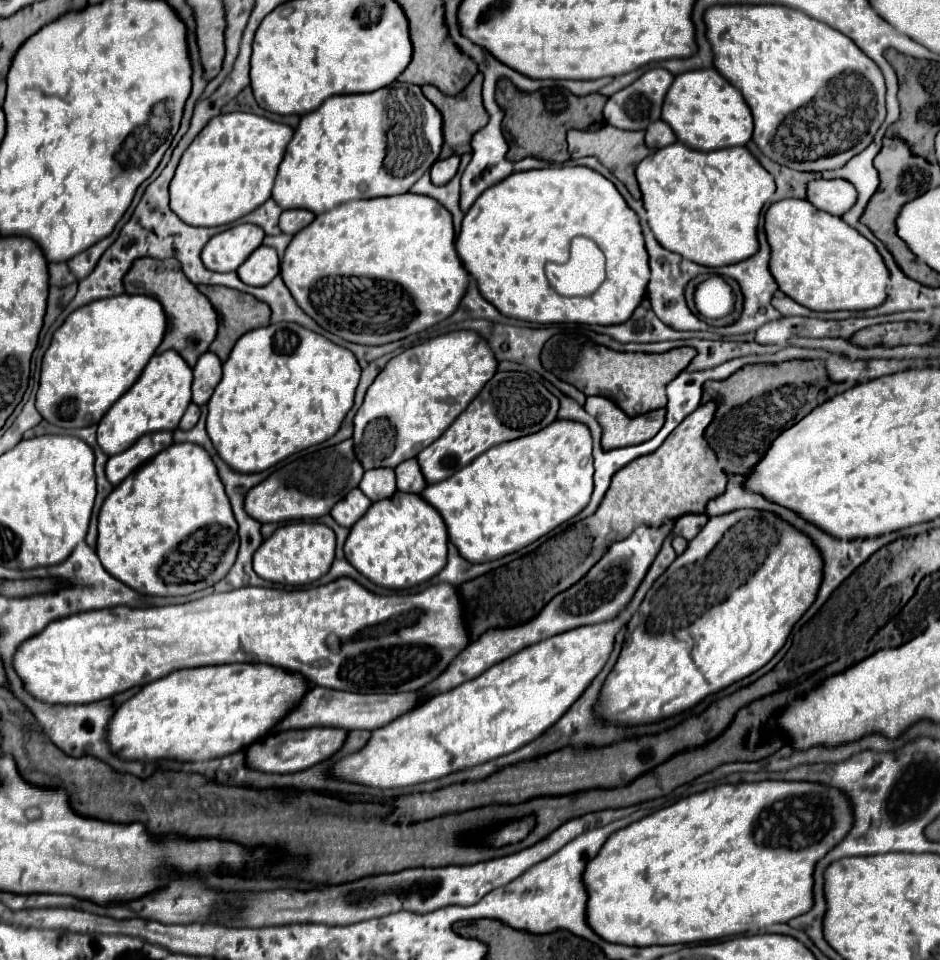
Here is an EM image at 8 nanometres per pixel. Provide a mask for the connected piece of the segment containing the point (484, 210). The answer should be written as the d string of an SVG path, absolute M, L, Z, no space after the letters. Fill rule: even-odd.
M551 165L543 169L515 172L503 182L487 188L463 218L463 226L457 236L457 254L467 272L477 280L487 302L509 318L533 324L623 324L641 304L649 284L649 254L637 214L627 206L613 182L587 166ZM573 236L591 238L607 258L607 278L603 286L587 298L565 298L557 294L549 286L543 270L551 260L563 262L569 258L569 242Z

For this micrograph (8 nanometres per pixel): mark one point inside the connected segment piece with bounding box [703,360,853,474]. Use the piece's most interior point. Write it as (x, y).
(768, 399)

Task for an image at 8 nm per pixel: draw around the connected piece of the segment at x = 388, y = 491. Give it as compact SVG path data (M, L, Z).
M391 468L369 470L369 472L363 474L363 480L361 480L359 488L371 502L379 502L383 498L391 498L391 494L397 492L395 472Z

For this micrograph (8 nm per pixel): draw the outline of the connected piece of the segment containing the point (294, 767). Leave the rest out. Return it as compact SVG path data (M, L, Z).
M287 730L279 732L275 736L265 736L259 742L245 748L245 766L249 770L259 770L265 774L293 774L307 770L327 758L331 758L345 742L347 732L345 730Z

